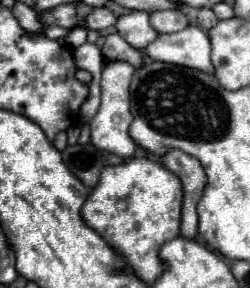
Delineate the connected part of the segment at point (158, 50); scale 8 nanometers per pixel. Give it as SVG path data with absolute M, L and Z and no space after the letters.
M187 26L185 30L173 34L159 34L157 40L147 44L145 54L157 62L213 72L213 64L209 60L211 44L207 32L203 32L199 26Z

